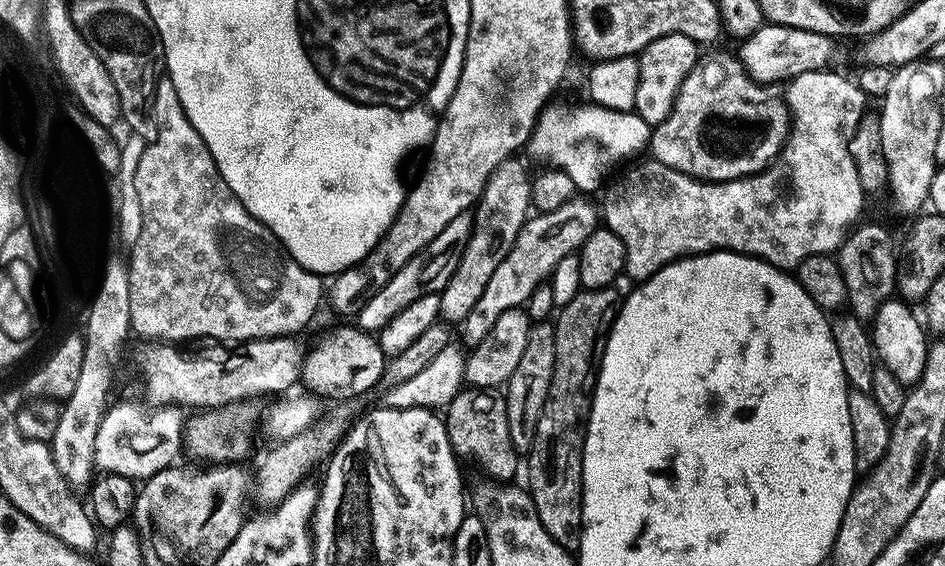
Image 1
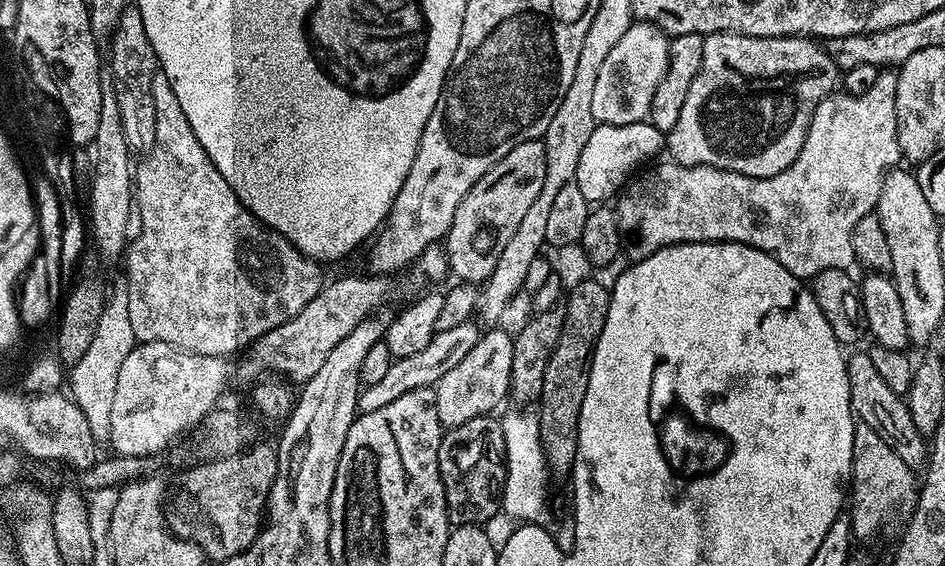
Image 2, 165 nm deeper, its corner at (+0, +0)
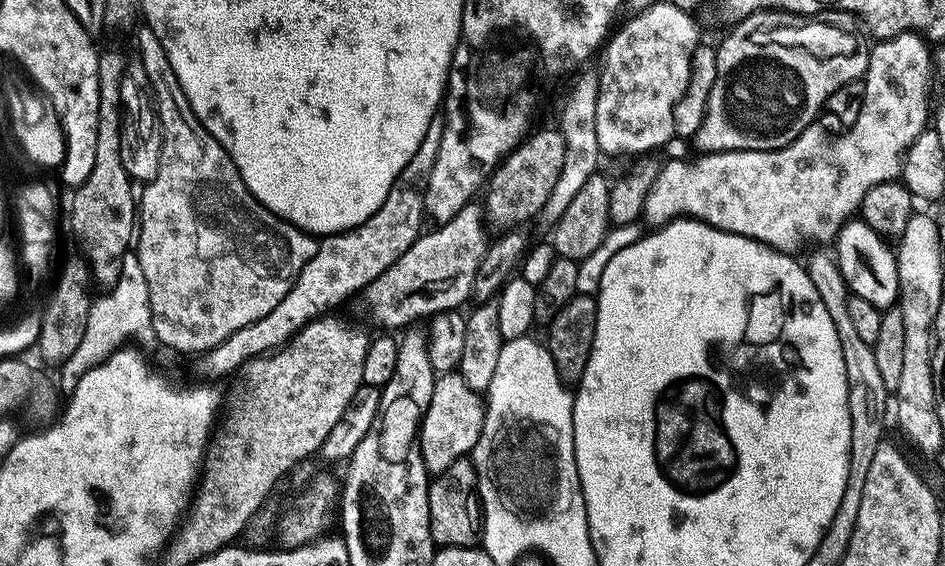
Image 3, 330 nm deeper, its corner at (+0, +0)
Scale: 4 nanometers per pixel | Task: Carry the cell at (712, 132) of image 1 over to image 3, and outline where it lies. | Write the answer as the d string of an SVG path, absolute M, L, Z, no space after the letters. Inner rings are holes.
M755 12L741 24L731 25L727 29L728 37L718 44L714 86L710 86L702 124L694 137L701 153L769 152L784 148L814 123L834 90L867 73L870 48L854 33L832 24L812 24L816 22L796 22L800 24L793 28L764 28L772 18L772 12Z

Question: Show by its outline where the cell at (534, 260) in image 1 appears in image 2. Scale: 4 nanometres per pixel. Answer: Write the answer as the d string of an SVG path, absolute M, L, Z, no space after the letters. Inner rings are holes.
M470 319L462 326L436 332L430 338L430 343L423 350L418 350L418 354L393 359L390 370L386 370L386 375L379 382L361 387L356 403L357 413L382 410L382 406L390 406L394 398L402 398L402 394L410 394L410 390L433 387L449 370L454 370L454 366L458 366L458 362L462 362L462 358L466 358L470 350L474 350L481 335L481 325L475 319Z

